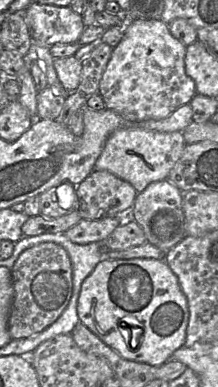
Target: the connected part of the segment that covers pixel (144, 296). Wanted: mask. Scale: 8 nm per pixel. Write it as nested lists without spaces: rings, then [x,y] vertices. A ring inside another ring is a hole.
[[[103,258],[81,286],[77,312],[82,324],[127,360],[161,366],[185,344],[188,300],[165,259]],[[133,327],[142,329],[136,349],[130,345]]]

